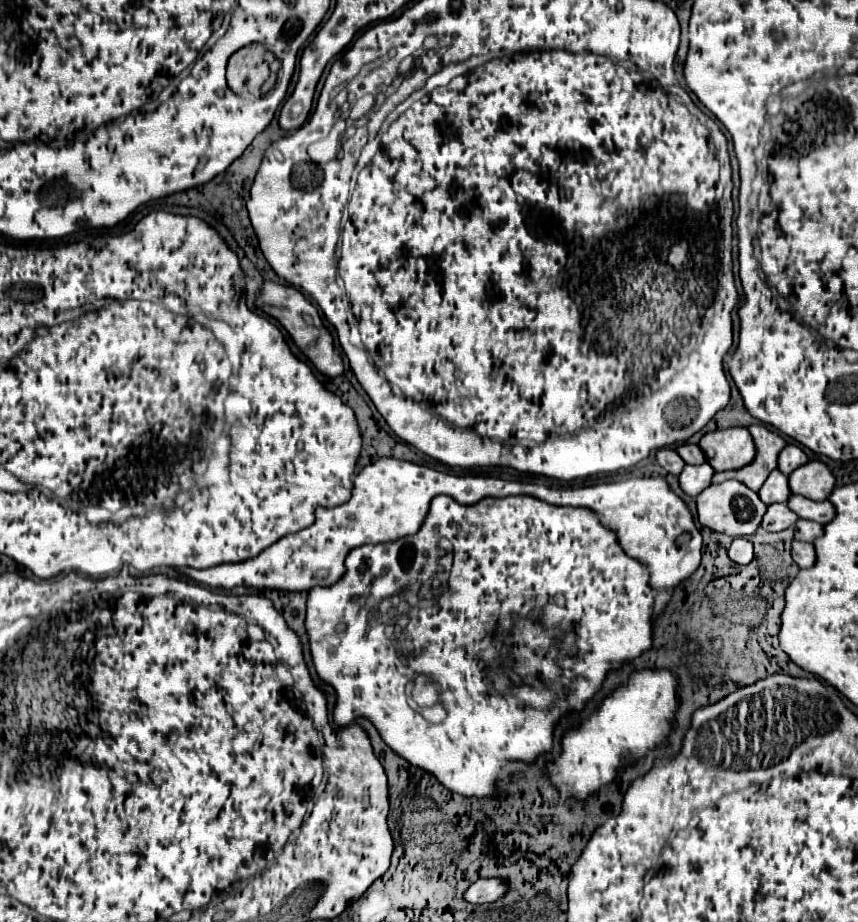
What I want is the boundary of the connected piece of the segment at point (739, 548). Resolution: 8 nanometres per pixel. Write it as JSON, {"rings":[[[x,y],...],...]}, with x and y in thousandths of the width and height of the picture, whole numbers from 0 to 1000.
{"rings":[[[857,584],[847,599],[850,599],[850,605],[859,612],[873,612],[878,607],[878,590],[868,584]]]}

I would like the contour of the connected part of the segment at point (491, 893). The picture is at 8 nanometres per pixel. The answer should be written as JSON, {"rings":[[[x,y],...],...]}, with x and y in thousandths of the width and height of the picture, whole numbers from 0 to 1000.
{"rings":[[[558,952],[542,967],[542,976],[549,980],[565,980],[586,974],[593,967],[593,957],[586,952]]]}

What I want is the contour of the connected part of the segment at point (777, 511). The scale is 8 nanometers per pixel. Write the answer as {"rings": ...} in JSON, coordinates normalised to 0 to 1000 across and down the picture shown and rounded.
{"rings":[[[896,547],[894,549],[894,555],[889,560],[889,566],[887,570],[896,577],[908,577],[913,573],[920,573],[924,566],[929,564],[929,560],[915,549],[915,547]]]}

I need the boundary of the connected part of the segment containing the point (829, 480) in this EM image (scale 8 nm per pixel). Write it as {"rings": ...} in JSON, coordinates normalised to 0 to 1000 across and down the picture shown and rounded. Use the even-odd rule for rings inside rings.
{"rings":[[[945,499],[920,514],[920,529],[943,542],[964,542],[973,529],[973,518],[959,501]]]}

